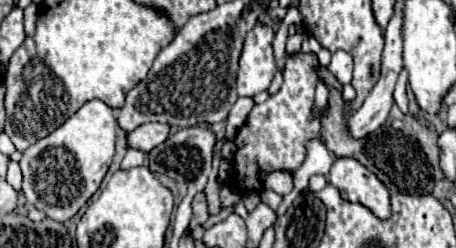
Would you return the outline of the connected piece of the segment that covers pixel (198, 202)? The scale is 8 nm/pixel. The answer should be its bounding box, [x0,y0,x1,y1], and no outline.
[189,193,209,231]

